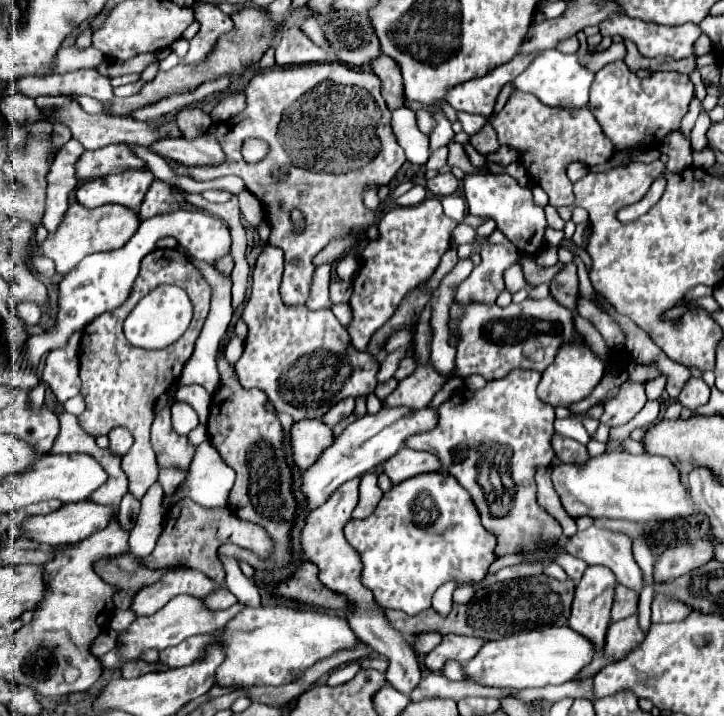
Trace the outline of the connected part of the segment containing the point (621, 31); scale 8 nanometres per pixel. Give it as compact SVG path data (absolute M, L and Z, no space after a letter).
M613 14L609 20L601 22L599 28L601 28L601 36L617 36L619 34L623 38L633 40L643 56L649 56L649 58L671 56L675 60L693 56L693 44L697 42L697 38L701 35L701 28L697 24L687 23L681 26L666 26L633 19L627 14Z

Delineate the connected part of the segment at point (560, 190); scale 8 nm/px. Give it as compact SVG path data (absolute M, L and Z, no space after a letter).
M513 92L501 112L493 118L499 144L515 148L519 162L525 166L533 184L539 184L553 206L573 206L573 184L567 178L567 166L571 162L585 162L587 166L599 166L611 160L613 144L605 136L603 128L595 120L589 108L549 108L527 92Z

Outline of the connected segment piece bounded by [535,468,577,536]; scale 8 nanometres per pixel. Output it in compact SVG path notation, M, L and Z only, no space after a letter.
M541 468L537 470L537 502L561 524L563 534L565 536L573 536L577 532L577 524L575 520L561 508L561 500L557 496L557 492L553 490L551 484L551 468Z

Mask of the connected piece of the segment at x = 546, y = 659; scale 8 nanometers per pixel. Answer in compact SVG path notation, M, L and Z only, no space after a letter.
M569 626L545 628L537 632L525 632L507 636L501 640L485 642L479 654L465 664L465 672L473 682L497 688L543 688L549 684L563 684L573 680L585 666L591 664L595 646L589 638L581 636Z

